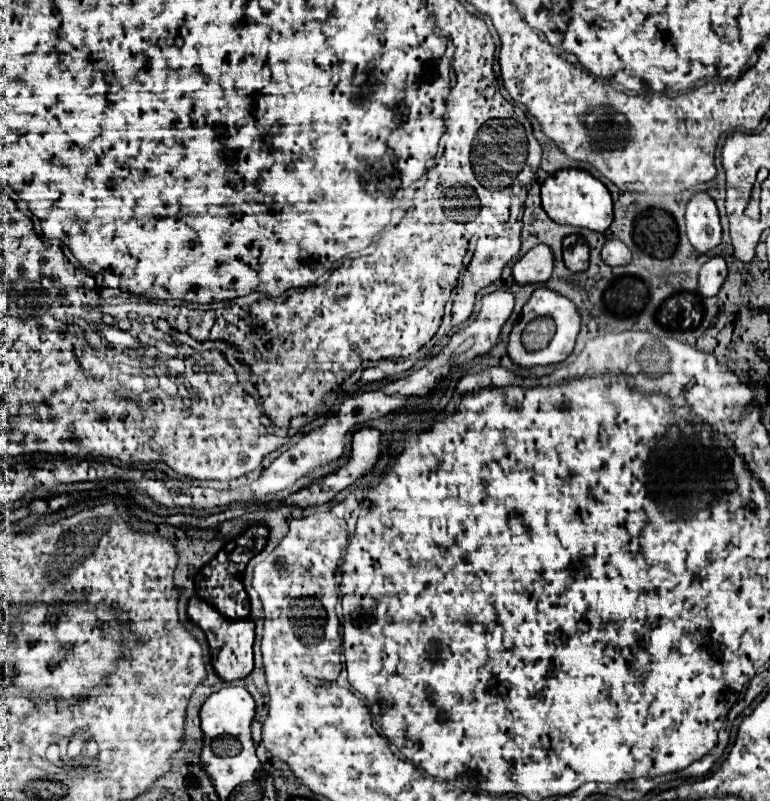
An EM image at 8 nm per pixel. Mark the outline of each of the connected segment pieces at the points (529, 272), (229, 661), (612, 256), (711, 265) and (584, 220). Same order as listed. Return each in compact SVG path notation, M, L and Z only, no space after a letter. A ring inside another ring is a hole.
M539 244L529 250L515 266L513 266L513 280L519 286L525 284L543 284L549 280L553 272L553 252L549 246Z
M193 596L189 600L187 614L189 614L189 620L205 632L211 648L211 662L221 680L229 682L229 680L245 678L253 670L253 638L255 638L253 628L255 626L251 620L227 620L209 602L201 600L199 596Z
M609 240L603 250L601 250L601 258L605 264L609 266L625 266L631 260L631 252L629 248L621 242L621 240Z
M721 256L707 260L699 272L699 294L703 298L717 296L723 280L727 278L727 264Z
M569 168L549 176L541 186L541 202L547 216L557 224L579 226L593 232L605 232L613 222L613 202L609 190L601 180L597 180L585 170Z

